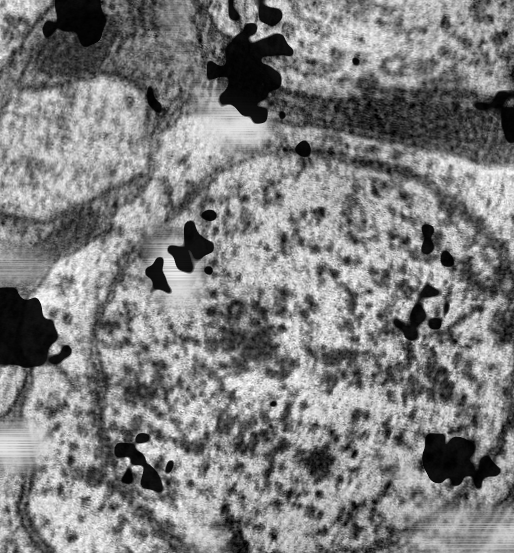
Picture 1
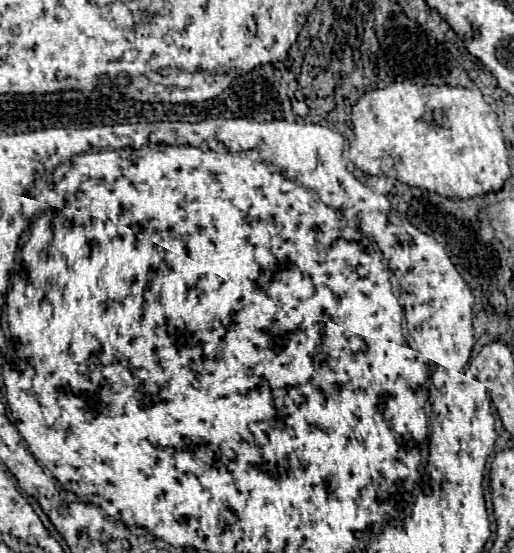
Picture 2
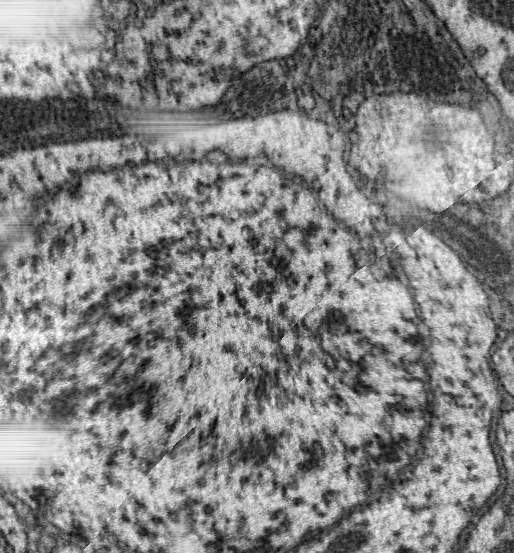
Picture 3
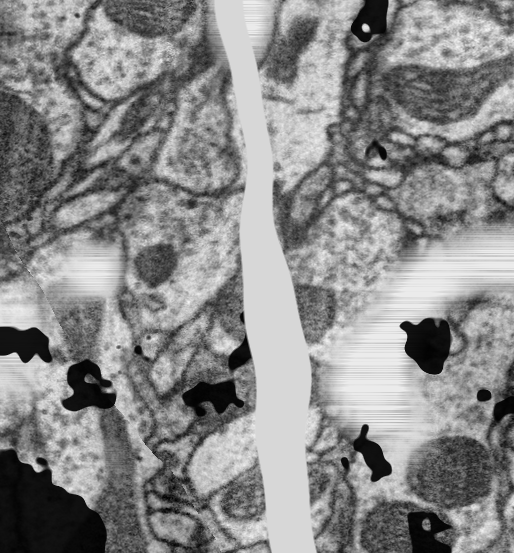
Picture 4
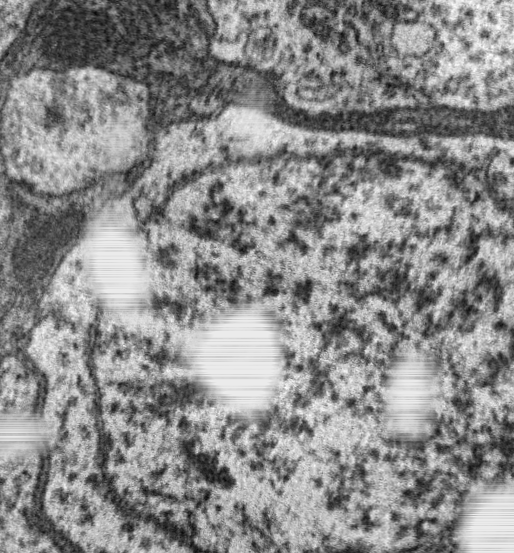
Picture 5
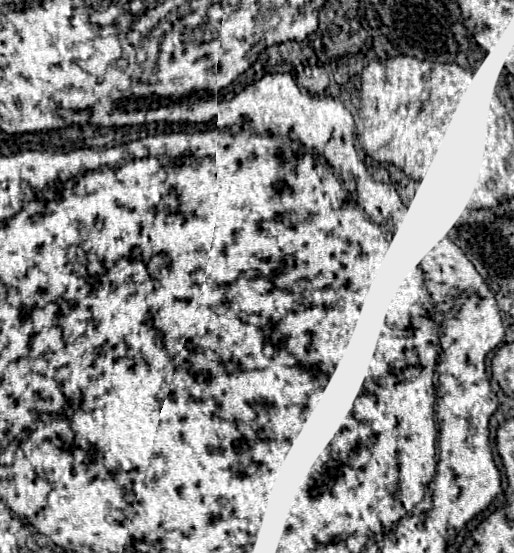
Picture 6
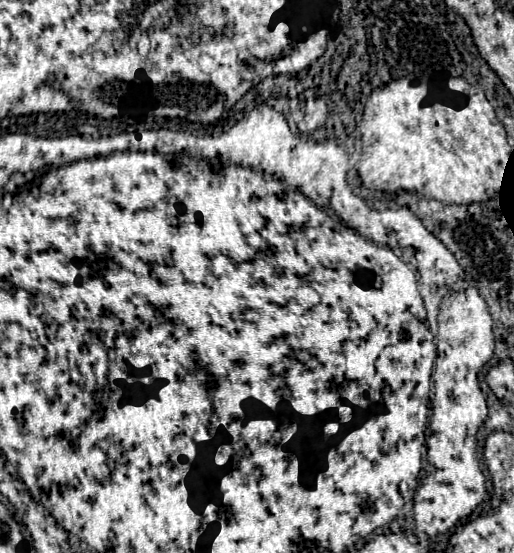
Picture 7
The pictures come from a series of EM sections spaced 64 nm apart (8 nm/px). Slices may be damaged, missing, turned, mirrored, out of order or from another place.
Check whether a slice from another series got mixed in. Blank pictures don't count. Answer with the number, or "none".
4

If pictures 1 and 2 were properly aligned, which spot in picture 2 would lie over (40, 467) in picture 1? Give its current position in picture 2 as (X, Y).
(475, 483)

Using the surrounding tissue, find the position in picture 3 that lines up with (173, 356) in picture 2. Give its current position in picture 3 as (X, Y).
(171, 333)

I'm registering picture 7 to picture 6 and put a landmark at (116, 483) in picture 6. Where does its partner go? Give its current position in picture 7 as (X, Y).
(145, 472)

